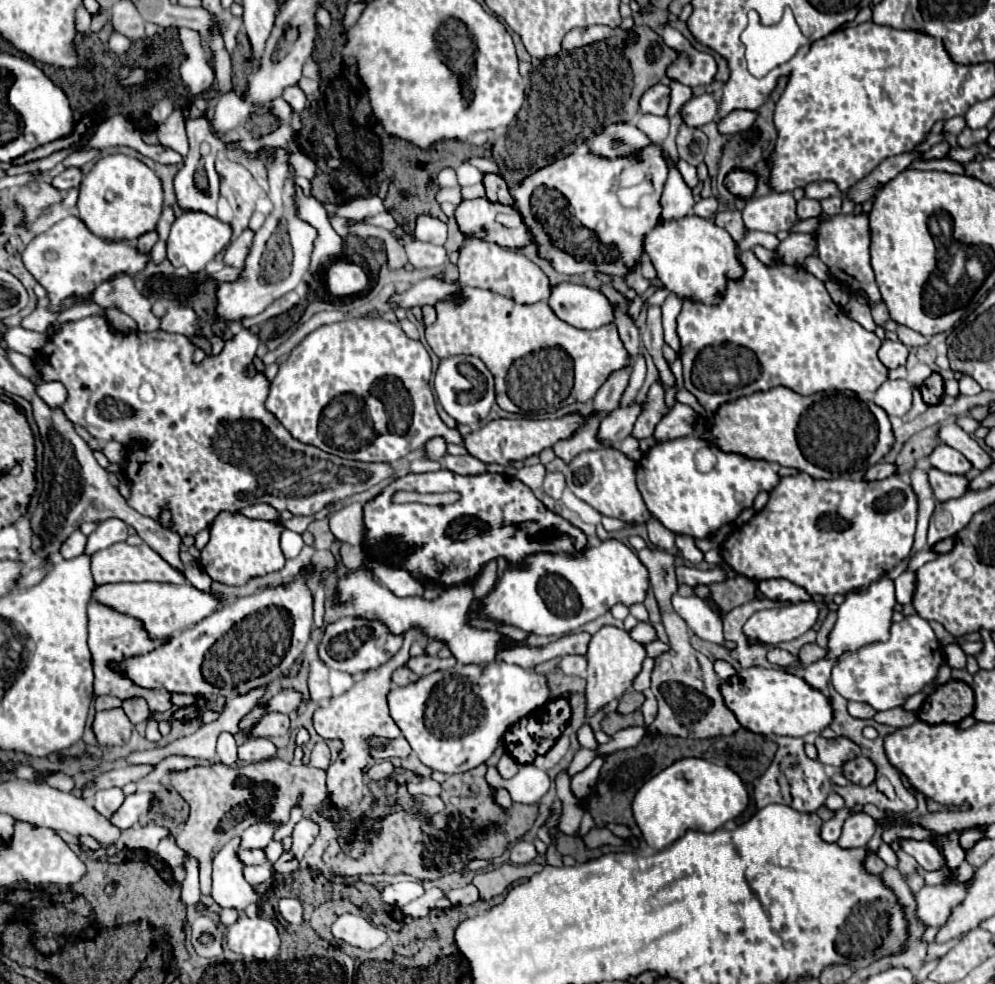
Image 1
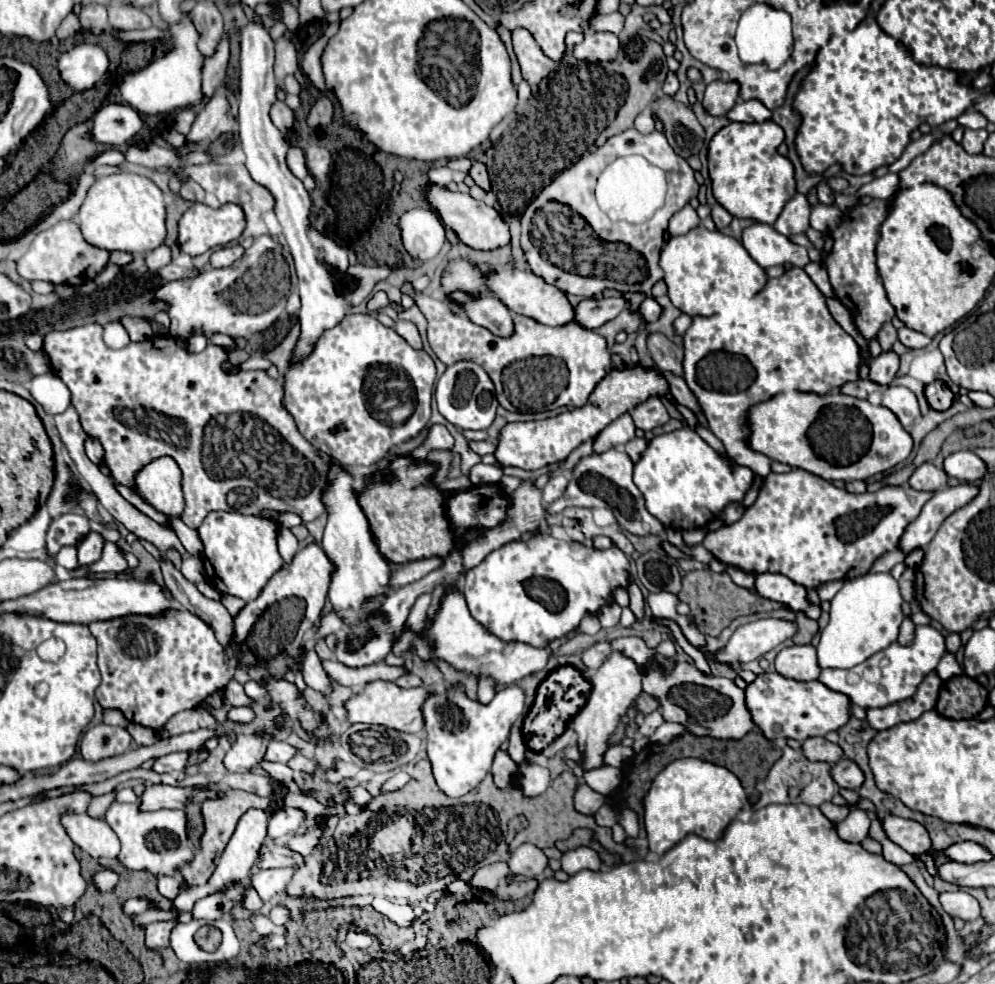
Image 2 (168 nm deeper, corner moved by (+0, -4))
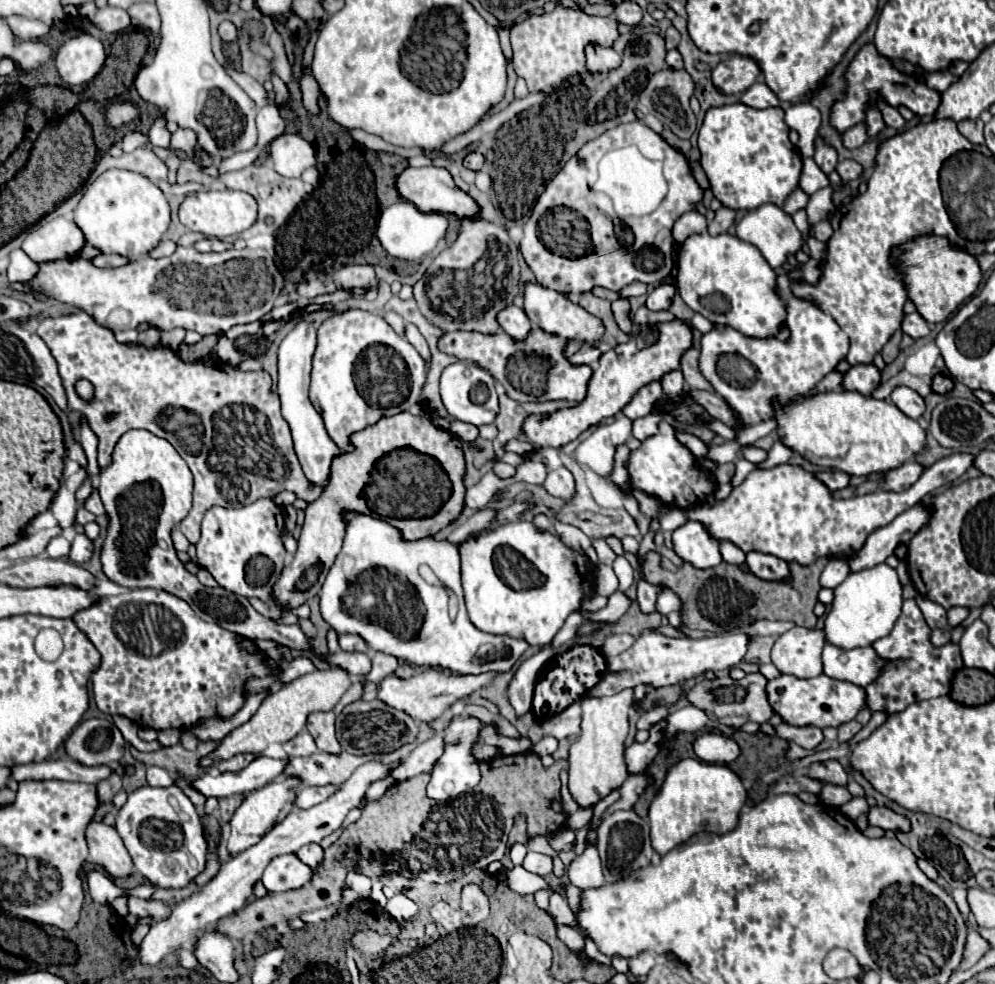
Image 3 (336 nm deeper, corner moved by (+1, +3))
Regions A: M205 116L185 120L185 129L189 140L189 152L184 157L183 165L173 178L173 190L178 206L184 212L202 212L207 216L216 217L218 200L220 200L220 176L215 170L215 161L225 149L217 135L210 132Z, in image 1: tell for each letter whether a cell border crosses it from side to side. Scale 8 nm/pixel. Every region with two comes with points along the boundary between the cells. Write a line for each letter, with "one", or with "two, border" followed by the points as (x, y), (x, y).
A: one

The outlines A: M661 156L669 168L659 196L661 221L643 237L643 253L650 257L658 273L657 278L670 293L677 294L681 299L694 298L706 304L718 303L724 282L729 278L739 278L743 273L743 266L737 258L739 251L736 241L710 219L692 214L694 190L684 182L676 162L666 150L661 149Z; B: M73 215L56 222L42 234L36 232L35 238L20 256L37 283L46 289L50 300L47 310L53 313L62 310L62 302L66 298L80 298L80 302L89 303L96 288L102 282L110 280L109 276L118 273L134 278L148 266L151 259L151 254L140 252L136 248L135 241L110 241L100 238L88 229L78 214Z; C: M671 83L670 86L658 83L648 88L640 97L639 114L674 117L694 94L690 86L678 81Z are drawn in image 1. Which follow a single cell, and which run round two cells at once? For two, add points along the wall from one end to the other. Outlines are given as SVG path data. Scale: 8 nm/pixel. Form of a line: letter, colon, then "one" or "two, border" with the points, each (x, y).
A: two, border (691, 214), (686, 214), (676, 219), (661, 220)
B: one
C: two, border (669, 86), (670, 101), (666, 111), (667, 115)

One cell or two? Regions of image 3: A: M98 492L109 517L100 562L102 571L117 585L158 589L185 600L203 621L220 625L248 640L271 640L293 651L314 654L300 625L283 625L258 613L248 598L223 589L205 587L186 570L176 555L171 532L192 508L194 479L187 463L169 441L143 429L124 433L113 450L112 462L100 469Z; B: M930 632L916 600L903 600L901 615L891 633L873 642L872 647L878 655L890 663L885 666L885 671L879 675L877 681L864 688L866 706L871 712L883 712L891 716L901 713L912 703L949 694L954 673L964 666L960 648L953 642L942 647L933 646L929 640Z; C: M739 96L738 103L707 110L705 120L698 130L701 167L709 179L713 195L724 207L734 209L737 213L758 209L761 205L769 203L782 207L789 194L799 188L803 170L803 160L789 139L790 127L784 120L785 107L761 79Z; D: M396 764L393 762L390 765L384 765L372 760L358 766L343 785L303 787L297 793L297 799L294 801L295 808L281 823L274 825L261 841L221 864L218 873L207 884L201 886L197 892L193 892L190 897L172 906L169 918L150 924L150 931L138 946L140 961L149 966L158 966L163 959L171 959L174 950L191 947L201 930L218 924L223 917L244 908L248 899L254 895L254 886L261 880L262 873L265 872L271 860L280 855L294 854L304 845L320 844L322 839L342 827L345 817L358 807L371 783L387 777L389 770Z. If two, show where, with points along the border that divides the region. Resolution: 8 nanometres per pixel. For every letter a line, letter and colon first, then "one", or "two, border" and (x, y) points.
A: one
B: one
C: two, border (739, 102), (753, 108), (781, 105)
D: two, border (338, 786), (327, 798), (308, 808), (295, 807)

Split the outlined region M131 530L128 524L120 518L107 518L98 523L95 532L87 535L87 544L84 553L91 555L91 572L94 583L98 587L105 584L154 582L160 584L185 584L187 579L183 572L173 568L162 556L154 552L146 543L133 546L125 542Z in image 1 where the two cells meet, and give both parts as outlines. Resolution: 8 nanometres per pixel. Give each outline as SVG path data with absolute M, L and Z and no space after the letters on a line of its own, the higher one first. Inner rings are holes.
M107 518L98 523L95 532L87 535L87 544L84 553L94 555L98 550L109 548L117 542L124 542L128 539L131 530L128 524L120 518Z
M117 542L109 548L98 550L94 555L91 555L91 572L94 577L94 583L98 587L105 584L123 584L123 583L141 583L154 582L160 584L185 584L187 579L183 572L173 568L162 556L154 552L146 543L133 546L127 542Z

